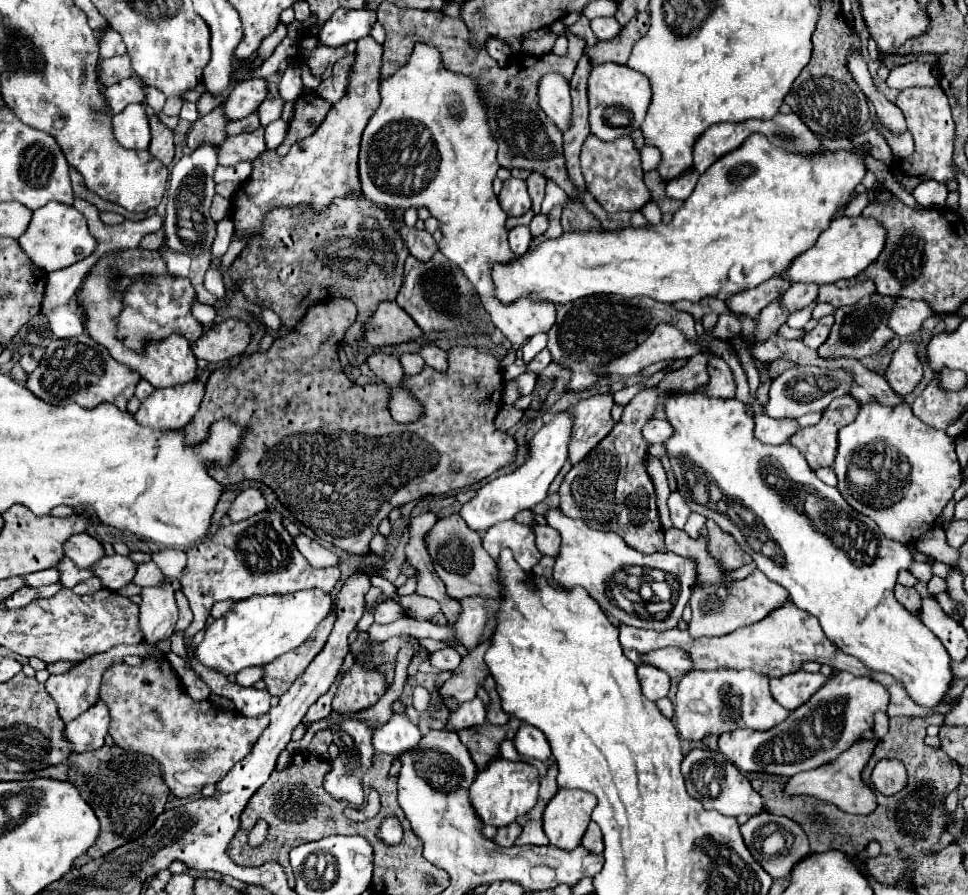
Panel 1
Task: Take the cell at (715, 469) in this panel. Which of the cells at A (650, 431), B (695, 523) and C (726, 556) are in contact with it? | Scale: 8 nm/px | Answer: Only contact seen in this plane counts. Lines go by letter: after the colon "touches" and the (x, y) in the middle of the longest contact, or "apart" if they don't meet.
A: touches (671, 427)
B: touches (699, 513)
C: touches (732, 536)

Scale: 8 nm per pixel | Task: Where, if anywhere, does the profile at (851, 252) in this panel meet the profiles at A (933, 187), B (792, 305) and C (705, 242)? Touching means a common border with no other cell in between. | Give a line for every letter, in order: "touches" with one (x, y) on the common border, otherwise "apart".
A: apart
B: touches (806, 282)
C: touches (813, 244)

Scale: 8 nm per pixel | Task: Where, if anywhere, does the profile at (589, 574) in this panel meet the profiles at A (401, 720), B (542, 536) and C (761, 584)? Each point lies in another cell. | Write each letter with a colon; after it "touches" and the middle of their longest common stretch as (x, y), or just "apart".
A: apart
B: touches (559, 535)
C: touches (692, 562)

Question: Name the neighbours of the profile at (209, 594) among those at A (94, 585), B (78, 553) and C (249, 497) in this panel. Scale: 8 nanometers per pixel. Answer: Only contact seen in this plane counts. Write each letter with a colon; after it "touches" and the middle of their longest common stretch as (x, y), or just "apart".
A: apart
B: apart
C: touches (250, 517)

